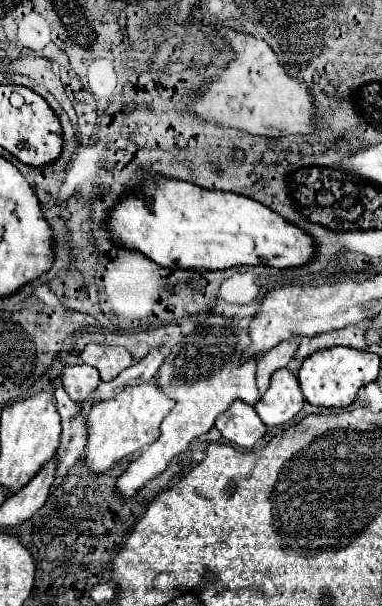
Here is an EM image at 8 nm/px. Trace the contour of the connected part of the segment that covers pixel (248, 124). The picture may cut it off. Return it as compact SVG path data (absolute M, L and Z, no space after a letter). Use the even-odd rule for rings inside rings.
M221 29L219 35L231 43L235 59L205 93L193 99L191 109L205 121L217 121L219 125L243 129L253 135L283 137L289 133L313 133L317 127L315 99L305 81L291 77L263 39L233 29Z

